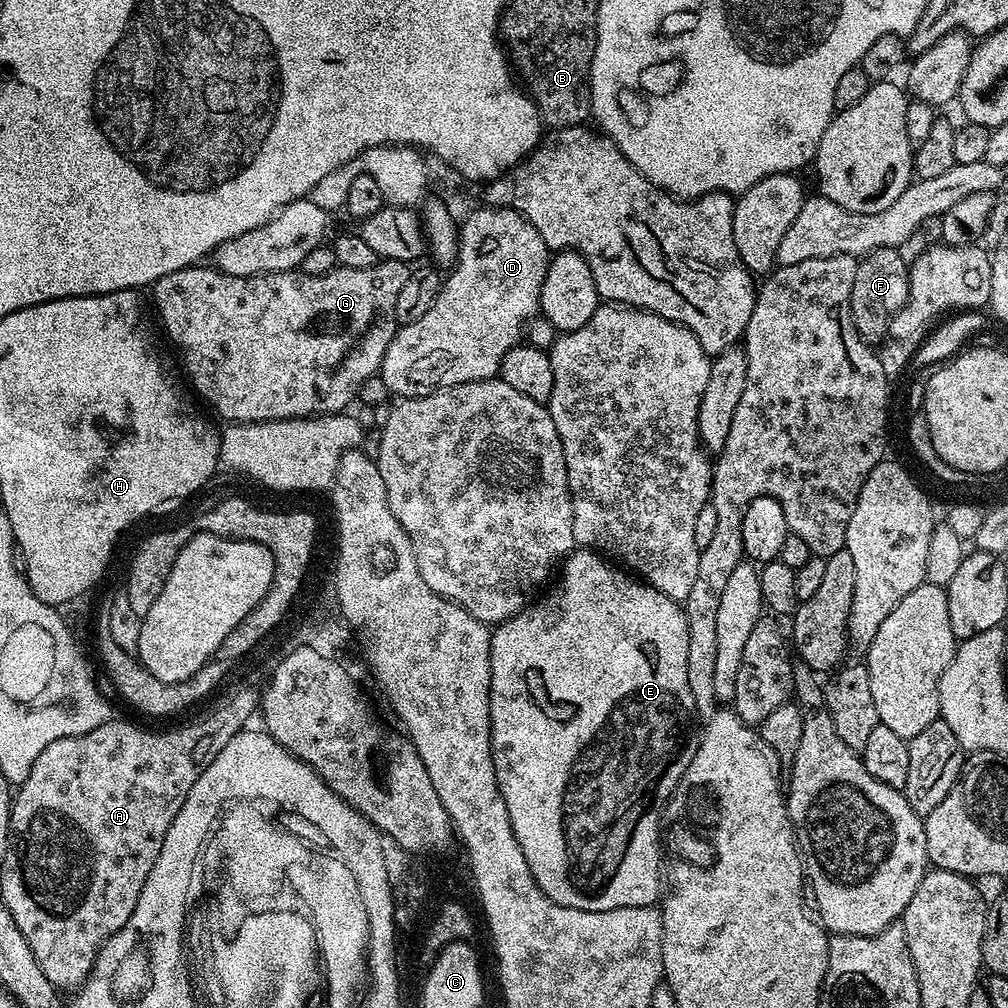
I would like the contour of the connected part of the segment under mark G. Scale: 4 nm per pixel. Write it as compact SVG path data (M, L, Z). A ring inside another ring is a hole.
M380 260L366 270L350 270L335 267L324 276L311 276L299 270L291 272L267 272L265 276L235 276L226 274L215 266L189 266L174 274L166 274L156 281L151 289L156 299L156 312L168 331L168 336L180 347L184 355L184 364L188 367L188 376L196 387L196 392L202 399L221 416L232 424L271 424L273 420L299 420L314 416L340 414L345 411L348 403L357 399L357 392L366 378L377 375L380 363L394 338L398 321L396 318L396 303L398 294L402 294L402 286L408 284L410 268L402 260Z

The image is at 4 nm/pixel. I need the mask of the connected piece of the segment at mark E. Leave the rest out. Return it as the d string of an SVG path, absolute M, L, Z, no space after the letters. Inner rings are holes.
M577 547L569 556L565 556L559 572L560 584L553 583L518 614L491 629L490 730L498 786L506 802L510 826L514 826L518 846L522 846L522 854L526 854L530 874L534 874L538 886L555 904L591 912L615 908L651 908L662 896L660 864L656 861L660 848L662 852L662 813L679 786L682 774L686 774L686 766L694 762L694 751L684 753L684 747L693 743L692 723L698 720L694 697L690 695L690 682L686 682L688 627L684 610L677 601L590 548ZM643 816L644 828L636 828Z

